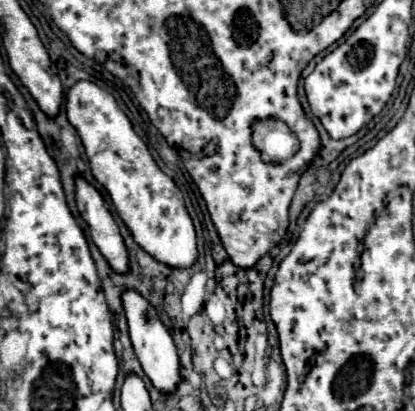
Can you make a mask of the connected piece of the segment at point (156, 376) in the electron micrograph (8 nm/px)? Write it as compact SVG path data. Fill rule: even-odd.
M126 290L122 294L122 302L124 302L126 318L128 318L130 340L132 340L134 352L142 364L144 374L150 378L152 386L156 390L160 390L162 394L176 392L176 388L180 384L180 364L178 364L178 354L176 354L176 346L172 342L170 332L164 328L164 324L156 316L156 310L152 306L148 306L148 302L144 302L144 298L140 298L140 294L136 294L134 290Z

